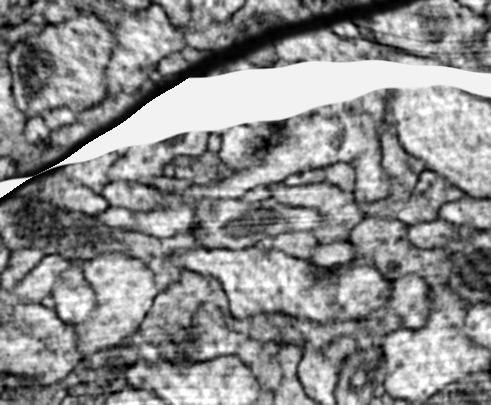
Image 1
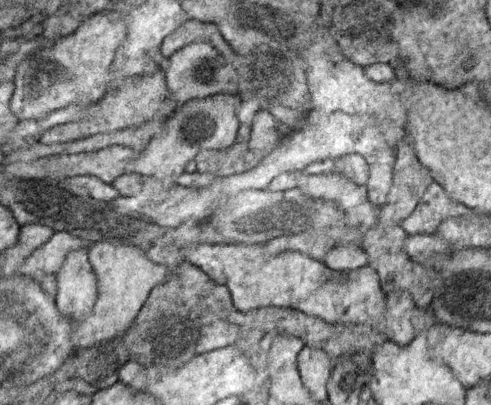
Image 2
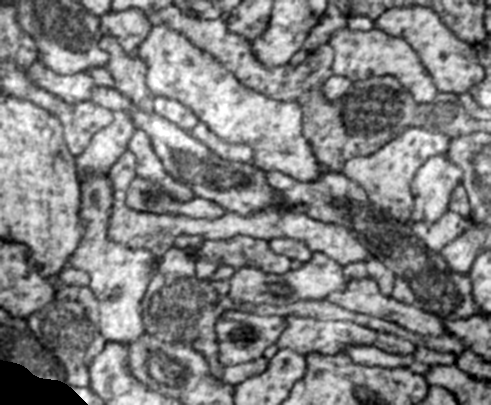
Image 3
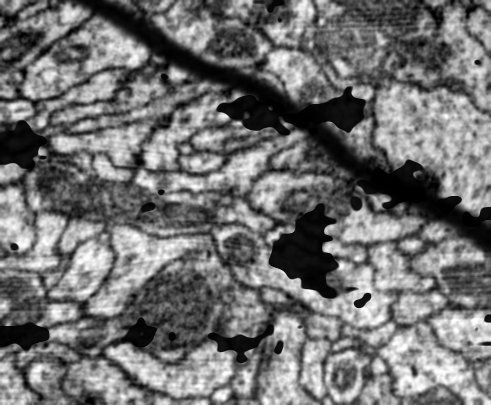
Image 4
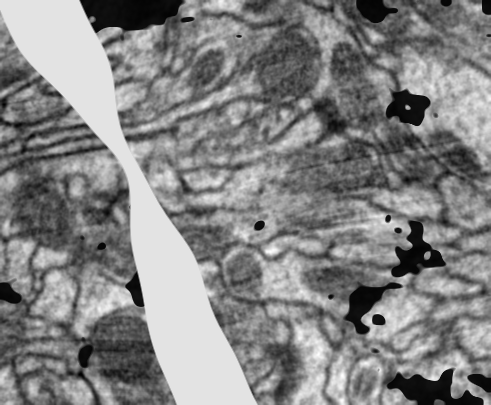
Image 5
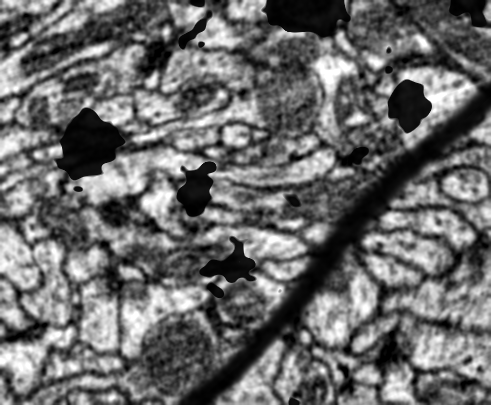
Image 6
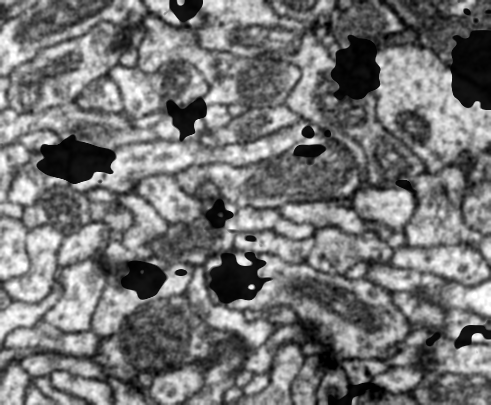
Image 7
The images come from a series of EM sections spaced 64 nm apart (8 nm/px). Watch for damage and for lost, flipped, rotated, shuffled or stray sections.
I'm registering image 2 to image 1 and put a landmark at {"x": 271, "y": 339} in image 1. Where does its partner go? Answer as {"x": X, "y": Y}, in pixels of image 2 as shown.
{"x": 274, "y": 330}

